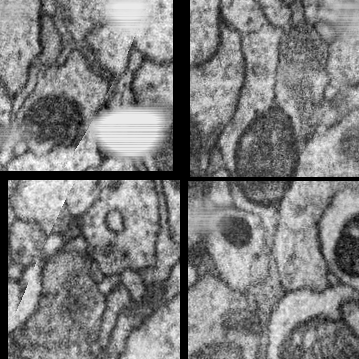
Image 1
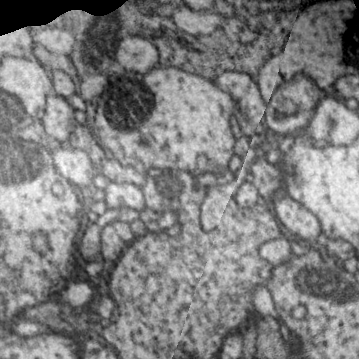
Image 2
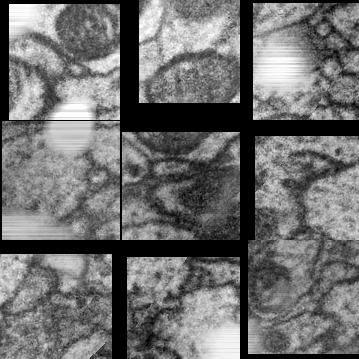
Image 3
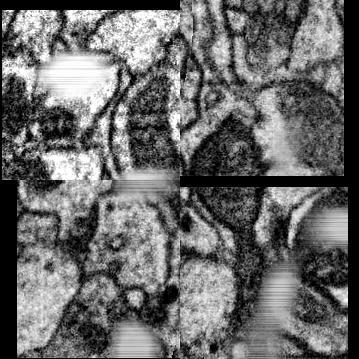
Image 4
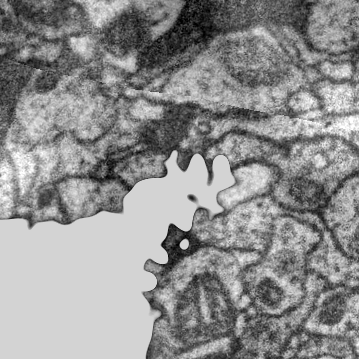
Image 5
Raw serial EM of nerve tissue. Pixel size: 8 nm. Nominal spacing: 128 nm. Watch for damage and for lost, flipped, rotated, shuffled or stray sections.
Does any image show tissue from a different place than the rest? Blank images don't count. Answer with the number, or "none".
2

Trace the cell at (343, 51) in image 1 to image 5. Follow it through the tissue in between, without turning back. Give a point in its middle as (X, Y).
(336, 23)

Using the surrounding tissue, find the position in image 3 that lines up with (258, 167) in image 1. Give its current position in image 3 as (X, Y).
(190, 94)

